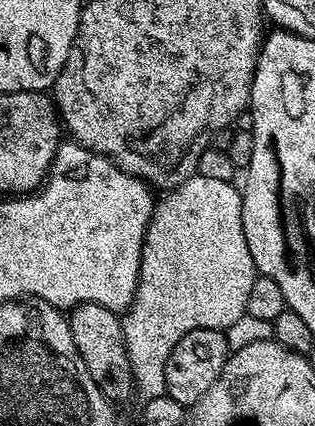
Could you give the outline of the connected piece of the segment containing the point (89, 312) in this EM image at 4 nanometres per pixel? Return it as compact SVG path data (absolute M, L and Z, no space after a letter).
M78 304L75 308L70 309L69 319L73 330L73 342L77 342L77 350L89 370L89 378L93 378L93 382L102 390L104 396L112 402L129 399L131 392L133 396L136 391L135 375L129 362L122 319L113 310L100 304Z

